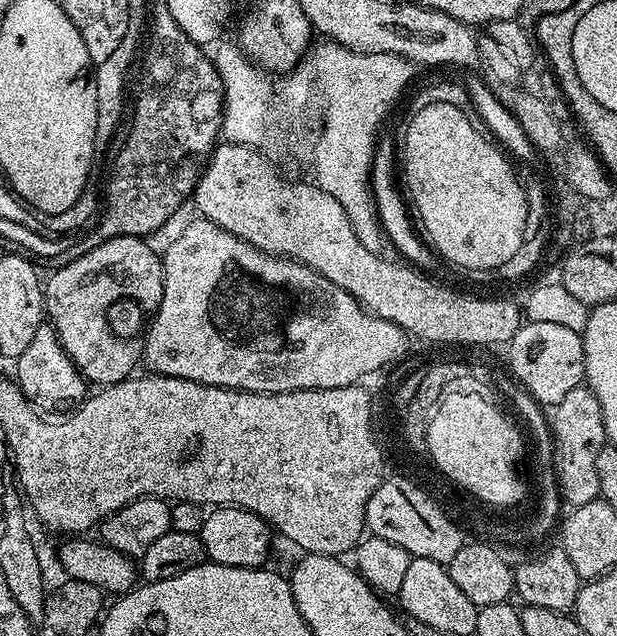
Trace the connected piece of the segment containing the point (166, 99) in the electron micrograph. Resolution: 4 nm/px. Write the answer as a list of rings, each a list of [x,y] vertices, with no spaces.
[[[179,32],[170,36],[167,44],[148,53],[148,78],[144,78],[144,98],[140,98],[140,110],[136,110],[136,130],[126,130],[123,135],[128,142],[128,150],[118,154],[120,166],[110,166],[112,177],[108,180],[108,202],[106,198],[106,205],[98,218],[100,227],[93,234],[70,243],[65,250],[50,255],[44,262],[45,271],[66,268],[66,264],[78,260],[78,256],[86,256],[86,252],[94,252],[94,248],[111,238],[149,236],[155,230],[162,229],[183,208],[184,201],[187,198],[189,201],[195,195],[196,185],[200,183],[204,167],[208,165],[212,151],[218,145],[224,124],[224,85],[216,71],[215,61],[209,55],[207,58],[204,53],[201,47]]]

